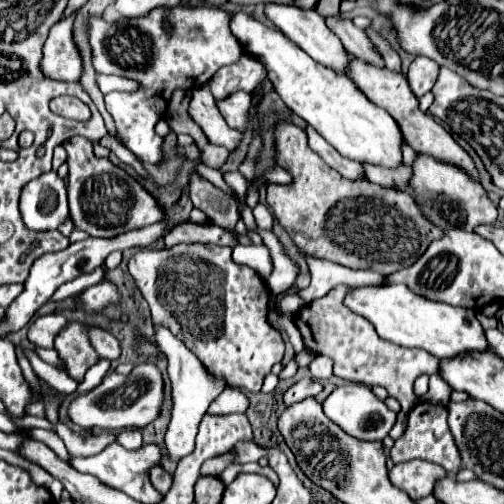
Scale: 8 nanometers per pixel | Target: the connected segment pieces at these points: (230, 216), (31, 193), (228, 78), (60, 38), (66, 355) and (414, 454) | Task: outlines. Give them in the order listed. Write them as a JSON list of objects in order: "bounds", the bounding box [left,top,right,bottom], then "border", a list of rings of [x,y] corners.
[{"bounds":[190,174,238,228],"border":[[[190,174],[190,200],[194,208],[202,210],[210,218],[218,220],[220,226],[234,228],[238,220],[236,202],[232,196],[224,194],[216,186],[212,186],[208,180],[204,180],[198,174]]]},{"bounds":[20,170,70,230],"border":[[[54,170],[30,180],[20,194],[20,214],[30,230],[58,230],[70,218],[64,180]]]},{"bounds":[208,54,266,98],"border":[[[244,54],[236,64],[218,70],[208,84],[214,98],[226,98],[236,90],[252,92],[262,80],[266,80],[266,76],[266,66],[258,58]]]},{"bounds":[40,12,82,82],"border":[[[76,12],[56,22],[44,42],[44,56],[40,66],[52,80],[76,82],[82,78],[82,56],[72,36],[74,18]]]},{"bounds":[56,322,98,383],"border":[[[68,322],[64,334],[56,338],[56,352],[66,362],[66,370],[74,380],[81,383],[88,366],[98,360],[98,354],[88,342],[86,326],[82,322]]]},{"bounds":[390,400,460,474],"border":[[[426,400],[418,402],[410,412],[408,412],[408,424],[406,424],[406,430],[404,434],[396,440],[392,452],[390,452],[390,458],[398,464],[398,462],[406,462],[406,460],[428,460],[428,462],[434,462],[434,464],[440,464],[442,468],[446,468],[448,472],[456,474],[458,468],[460,468],[460,454],[456,450],[456,444],[454,444],[454,438],[450,434],[450,428],[448,428],[448,410],[446,406],[442,404],[430,404]]]}]

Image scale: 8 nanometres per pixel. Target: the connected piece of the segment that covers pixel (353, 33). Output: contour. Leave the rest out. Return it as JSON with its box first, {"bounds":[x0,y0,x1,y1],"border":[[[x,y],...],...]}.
{"bounds":[326,16,384,66],"border":[[[328,16],[326,24],[342,40],[344,48],[350,50],[356,58],[360,58],[362,62],[372,64],[372,66],[384,66],[382,54],[376,50],[376,46],[372,46],[372,42],[364,30],[356,28],[350,20],[334,18],[334,16]]]}

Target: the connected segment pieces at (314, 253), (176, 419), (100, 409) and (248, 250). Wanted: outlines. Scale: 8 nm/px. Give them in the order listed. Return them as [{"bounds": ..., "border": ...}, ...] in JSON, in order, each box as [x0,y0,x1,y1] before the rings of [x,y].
[{"bounds":[268,122,444,274],"border":[[[280,122],[276,126],[276,150],[278,150],[278,164],[294,176],[292,184],[270,184],[268,186],[268,206],[274,210],[278,222],[288,230],[296,246],[312,258],[330,260],[354,270],[378,270],[382,274],[392,274],[406,266],[412,266],[434,242],[436,238],[444,236],[444,230],[434,226],[430,220],[424,218],[412,196],[400,194],[400,190],[384,190],[372,182],[348,182],[340,178],[336,170],[332,170],[310,146],[306,131],[294,124]]]},{"bounds":[152,324,226,458],"border":[[[152,324],[152,328],[154,328],[154,340],[156,340],[158,348],[168,358],[166,372],[172,382],[174,408],[172,408],[172,420],[170,420],[168,432],[166,432],[166,450],[174,458],[184,458],[186,454],[190,454],[194,450],[194,438],[198,432],[198,424],[200,424],[202,416],[208,412],[208,406],[226,388],[226,382],[224,382],[224,378],[218,378],[216,374],[212,374],[204,364],[200,364],[196,354],[192,354],[192,350],[188,350],[184,346],[184,342],[180,342],[164,324]]]},{"bounds":[68,362,162,432],"border":[[[144,362],[144,364],[136,366],[136,368],[134,368],[134,370],[132,370],[128,376],[108,372],[108,374],[102,378],[102,382],[100,382],[100,384],[98,384],[94,390],[90,390],[90,392],[86,392],[86,394],[82,394],[82,396],[78,396],[78,398],[74,398],[74,400],[70,402],[70,406],[68,406],[68,418],[72,420],[72,424],[76,424],[76,426],[80,426],[80,428],[90,428],[90,430],[100,428],[100,430],[114,430],[114,432],[120,432],[120,430],[126,430],[126,428],[142,428],[142,426],[150,424],[150,422],[152,422],[152,420],[158,416],[160,404],[162,404],[162,376],[160,376],[160,370],[156,368],[156,364],[154,364],[154,362]]]},{"bounds":[232,244,272,274],"border":[[[238,244],[232,252],[232,258],[238,264],[246,264],[254,268],[258,274],[272,274],[270,250],[264,244],[250,244],[250,246]]]}]

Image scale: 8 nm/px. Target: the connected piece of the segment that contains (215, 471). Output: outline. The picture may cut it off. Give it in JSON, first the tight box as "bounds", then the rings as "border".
{"bounds":[200,450,236,476],"border":[[[228,450],[226,454],[220,454],[220,456],[204,462],[202,468],[200,468],[200,474],[202,474],[202,476],[220,476],[220,472],[222,472],[226,466],[230,466],[230,464],[234,462],[234,458],[236,458],[236,454],[234,454],[232,450]]]}

